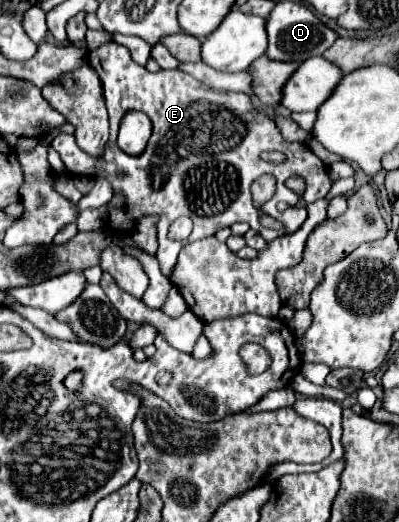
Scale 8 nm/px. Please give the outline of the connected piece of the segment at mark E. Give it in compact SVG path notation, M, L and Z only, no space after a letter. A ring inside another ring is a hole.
M105 42L103 46L89 50L87 62L97 70L103 94L109 110L111 138L107 142L101 158L85 154L71 134L59 134L51 146L59 152L65 170L75 176L107 178L113 186L113 194L123 194L123 206L109 208L107 224L113 232L131 233L141 216L159 216L157 222L157 260L163 276L171 282L173 268L177 264L177 254L183 242L173 242L167 238L169 224L181 214L191 216L193 234L189 242L215 236L217 230L227 228L235 222L247 222L265 240L275 240L281 234L295 232L307 218L307 204L325 198L331 190L331 180L327 176L325 164L303 144L289 144L283 140L279 128L265 114L251 106L247 94L223 92L209 88L181 70L161 70L157 74L135 64L125 46L117 42ZM127 110L141 110L153 122L153 134L143 154L129 156L117 146L117 128L121 116ZM261 152L283 152L285 162L279 166L265 166L259 158ZM115 172L125 172L125 178L115 180ZM273 174L277 178L277 194L263 204L263 210L283 224L283 230L269 230L259 224L257 208L251 198L251 184L263 176ZM291 176L301 176L305 180L305 192L291 192L285 182Z

